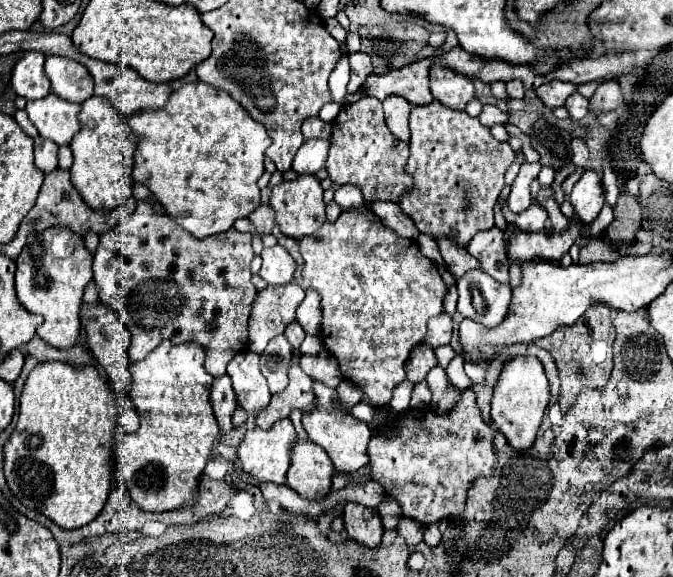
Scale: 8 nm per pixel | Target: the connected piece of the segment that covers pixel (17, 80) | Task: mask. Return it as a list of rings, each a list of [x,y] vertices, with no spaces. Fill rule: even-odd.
[[[28,51],[22,55],[12,71],[12,87],[16,95],[28,101],[36,101],[52,91],[50,79],[44,73],[44,61],[46,55],[38,51]]]

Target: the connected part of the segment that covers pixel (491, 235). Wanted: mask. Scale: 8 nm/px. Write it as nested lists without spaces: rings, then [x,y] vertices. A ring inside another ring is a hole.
[[[498,227],[478,233],[470,241],[466,251],[480,261],[480,267],[484,273],[494,277],[498,283],[508,283],[510,261],[506,257],[506,243]]]

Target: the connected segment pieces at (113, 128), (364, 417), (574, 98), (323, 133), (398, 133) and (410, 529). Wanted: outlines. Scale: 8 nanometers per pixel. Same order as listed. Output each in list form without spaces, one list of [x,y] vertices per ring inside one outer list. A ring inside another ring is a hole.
[[[90,97],[82,103],[80,123],[82,129],[70,143],[74,153],[74,165],[70,169],[72,183],[90,209],[110,213],[132,195],[132,167],[138,139],[134,137],[128,121],[118,115],[110,103],[98,97]]]
[[[362,403],[362,407],[360,407],[360,405],[354,405],[354,407],[350,409],[350,413],[352,413],[356,419],[360,419],[360,421],[370,423],[370,421],[372,421],[372,417],[376,415],[376,409],[374,409],[374,407],[370,407],[368,403]]]
[[[574,93],[574,95],[570,95],[570,99],[566,101],[564,107],[570,111],[570,117],[578,121],[578,119],[582,119],[582,117],[588,115],[588,111],[590,111],[590,101],[588,101],[586,97],[582,97],[580,93]]]
[[[310,117],[306,119],[306,123],[302,123],[302,133],[304,133],[304,139],[330,139],[332,135],[332,125],[330,123],[324,123],[320,117]]]
[[[386,97],[384,99],[384,115],[386,115],[386,125],[392,131],[392,135],[402,141],[408,141],[410,139],[410,129],[408,129],[410,105],[406,103],[406,99]]]
[[[406,517],[400,519],[396,531],[406,545],[418,545],[424,537],[424,527],[420,523],[412,523],[412,519],[406,519]]]

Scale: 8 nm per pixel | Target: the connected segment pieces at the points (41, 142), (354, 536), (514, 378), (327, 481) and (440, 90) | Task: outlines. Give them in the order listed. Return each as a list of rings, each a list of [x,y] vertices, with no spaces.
[[[40,135],[34,139],[34,155],[36,155],[36,167],[48,175],[58,167],[58,145],[50,139],[42,139]]]
[[[348,503],[342,513],[344,529],[348,539],[364,545],[364,547],[378,547],[382,539],[382,523],[376,509],[368,509],[364,505]]]
[[[516,357],[508,361],[500,373],[500,381],[492,397],[492,423],[508,439],[510,447],[524,451],[536,441],[542,415],[550,403],[550,385],[544,367],[536,357]]]
[[[298,439],[288,469],[288,487],[306,501],[322,501],[332,491],[334,467],[318,445]]]
[[[434,63],[430,67],[430,87],[436,101],[450,109],[464,109],[470,99],[474,99],[474,83],[468,75]]]

